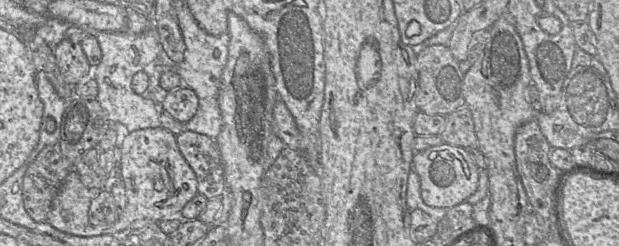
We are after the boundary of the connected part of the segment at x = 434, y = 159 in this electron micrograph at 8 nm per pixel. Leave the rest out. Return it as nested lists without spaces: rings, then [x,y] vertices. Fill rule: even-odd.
[[[443,143],[415,152],[413,170],[420,178],[422,200],[431,207],[450,209],[466,202],[478,189],[480,168],[470,150],[464,147]]]

